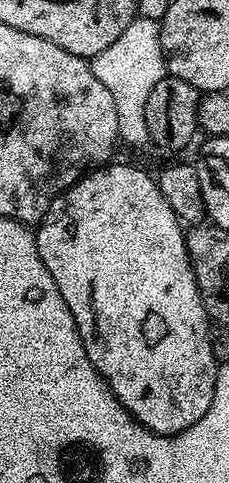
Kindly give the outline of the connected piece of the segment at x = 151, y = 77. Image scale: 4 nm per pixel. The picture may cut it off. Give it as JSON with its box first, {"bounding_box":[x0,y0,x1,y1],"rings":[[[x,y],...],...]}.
{"bounding_box":[90,20,166,148],"rings":[[[132,20],[130,26],[122,30],[122,38],[117,38],[110,47],[102,50],[102,54],[91,57],[90,63],[94,78],[98,78],[98,82],[110,90],[110,98],[114,98],[120,140],[134,148],[147,145],[146,102],[150,99],[150,90],[154,90],[154,86],[158,86],[160,79],[166,75],[164,51],[160,45],[160,21]]]}

